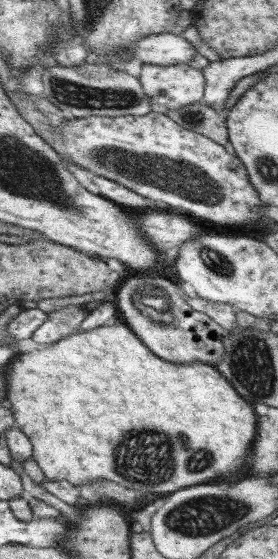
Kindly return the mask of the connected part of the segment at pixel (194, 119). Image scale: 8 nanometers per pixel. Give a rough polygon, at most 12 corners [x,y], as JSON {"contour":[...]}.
{"contour":[[203,103],[165,113],[179,127],[227,145],[225,119]]}

